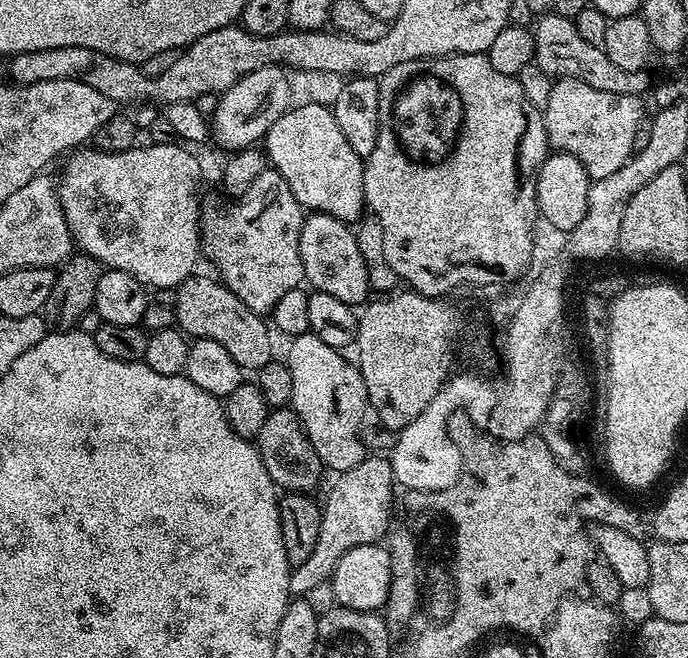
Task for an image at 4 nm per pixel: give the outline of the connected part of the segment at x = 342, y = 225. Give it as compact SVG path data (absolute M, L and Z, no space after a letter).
M325 212L305 215L300 235L300 253L305 281L309 285L312 283L311 287L315 291L330 294L333 298L338 298L338 302L353 306L363 305L369 299L367 264L356 241L355 231L345 221Z

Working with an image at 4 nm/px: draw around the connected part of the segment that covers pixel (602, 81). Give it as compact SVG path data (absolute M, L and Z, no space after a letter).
M541 15L535 21L534 35L536 38L534 63L548 77L574 78L578 82L586 82L586 86L594 86L594 90L606 90L606 94L640 96L649 91L647 71L622 70L615 62L610 62L601 45L586 42L586 38L578 34L578 26L571 16Z

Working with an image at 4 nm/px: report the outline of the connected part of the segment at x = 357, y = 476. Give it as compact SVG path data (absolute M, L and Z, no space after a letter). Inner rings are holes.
M365 455L364 460L358 462L358 466L339 473L335 479L328 497L322 500L318 542L314 542L310 558L292 568L290 590L293 597L307 597L313 586L331 580L332 572L338 566L342 554L346 554L346 550L354 550L354 546L366 546L383 541L389 531L388 519L392 516L392 504L388 499L392 496L394 479L388 458ZM367 500L384 501L380 505L364 504Z

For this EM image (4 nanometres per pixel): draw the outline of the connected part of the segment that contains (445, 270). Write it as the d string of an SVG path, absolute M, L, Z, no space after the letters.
M456 54L455 56L442 56L433 58L431 60L411 60L410 62L402 62L398 66L389 68L385 76L379 77L380 97L378 98L378 118L380 125L378 126L378 142L374 142L374 150L364 160L364 202L367 211L378 218L382 224L383 231L383 247L385 250L386 260L389 262L392 270L397 275L398 281L406 282L407 287L414 292L421 292L423 296L435 296L437 298L448 294L451 288L460 288L461 279L464 275L470 278L488 277L493 274L499 279L503 280L506 286L511 285L514 280L518 279L520 275L528 268L528 263L533 263L534 257L532 254L532 235L538 221L538 209L536 206L536 175L540 173L540 168L544 164L544 160L550 154L550 145L548 142L548 135L544 129L544 118L541 109L535 108L526 98L523 93L523 88L520 85L517 77L507 76L494 70L494 66L490 66L487 55L484 54Z

